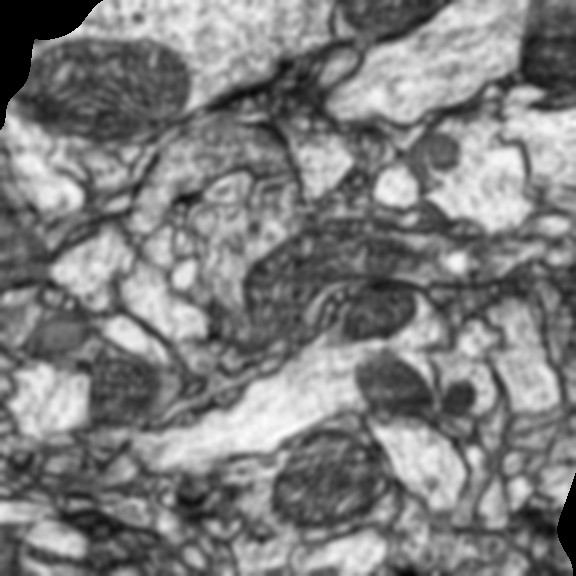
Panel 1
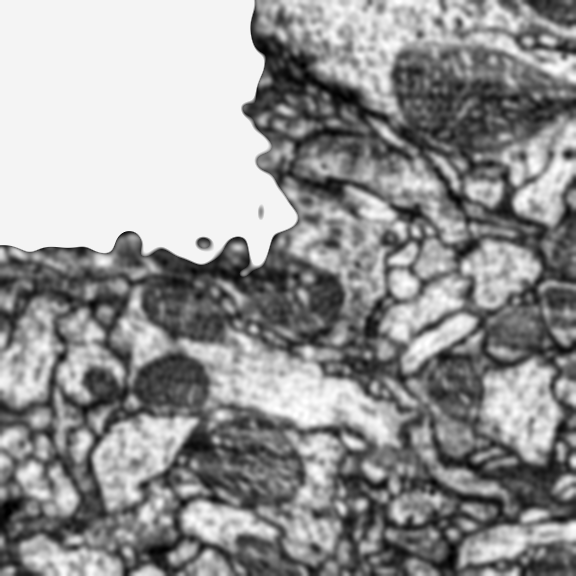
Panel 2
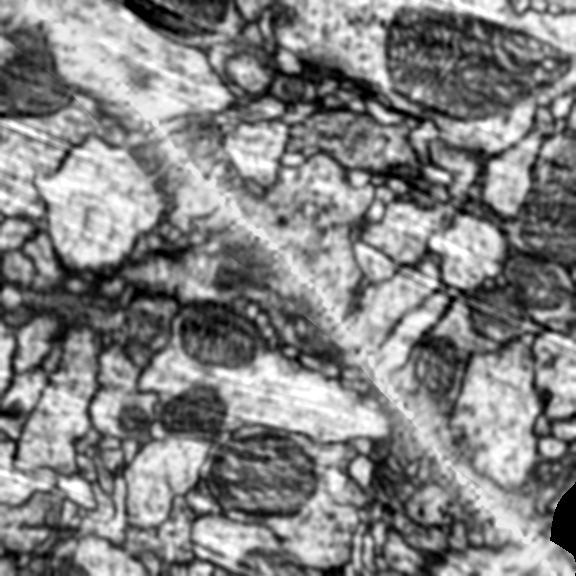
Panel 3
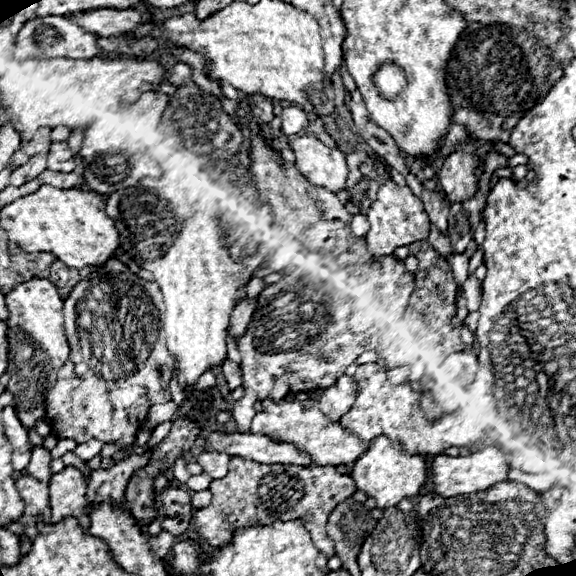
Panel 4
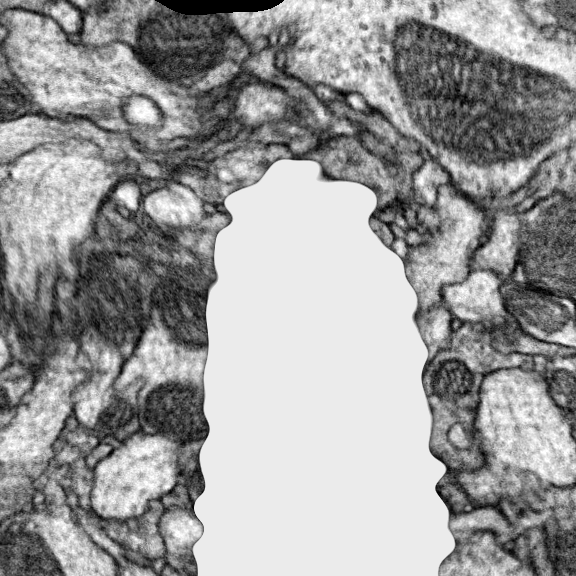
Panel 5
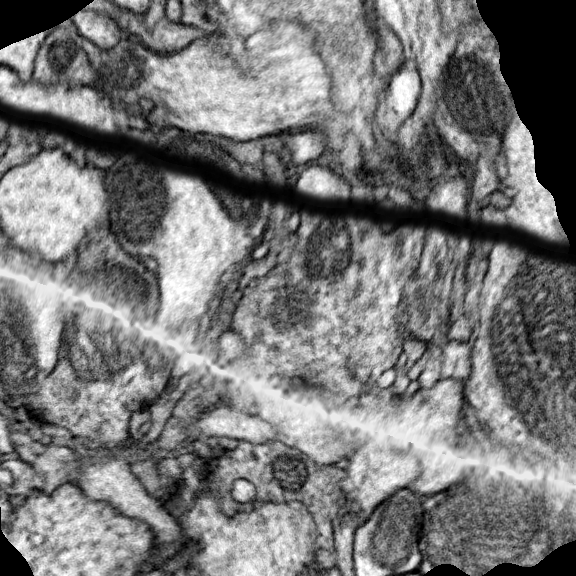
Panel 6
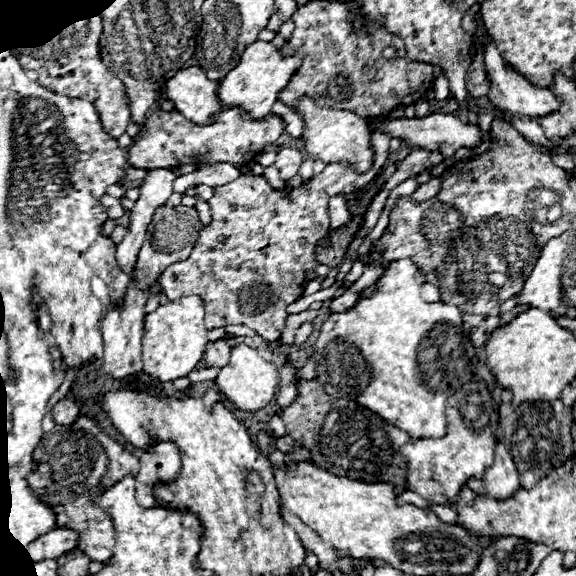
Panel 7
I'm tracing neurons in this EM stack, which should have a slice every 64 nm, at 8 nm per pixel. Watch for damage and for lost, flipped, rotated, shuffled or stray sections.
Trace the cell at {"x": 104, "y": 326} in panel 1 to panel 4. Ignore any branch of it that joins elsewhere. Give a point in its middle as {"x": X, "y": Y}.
{"x": 256, "y": 447}

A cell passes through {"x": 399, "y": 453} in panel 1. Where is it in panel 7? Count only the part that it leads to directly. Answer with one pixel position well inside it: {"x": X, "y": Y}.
{"x": 528, "y": 349}

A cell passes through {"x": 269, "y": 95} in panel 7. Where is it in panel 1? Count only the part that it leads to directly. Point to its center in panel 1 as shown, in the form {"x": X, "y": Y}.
{"x": 89, "y": 268}

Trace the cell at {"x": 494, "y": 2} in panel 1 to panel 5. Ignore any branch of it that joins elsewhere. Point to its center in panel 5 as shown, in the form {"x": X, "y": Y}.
{"x": 73, "y": 81}

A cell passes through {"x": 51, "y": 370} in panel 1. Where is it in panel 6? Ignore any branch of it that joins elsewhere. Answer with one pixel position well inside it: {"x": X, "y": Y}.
{"x": 256, "y": 559}

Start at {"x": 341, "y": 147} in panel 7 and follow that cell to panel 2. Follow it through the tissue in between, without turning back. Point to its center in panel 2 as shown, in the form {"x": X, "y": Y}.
{"x": 442, "y": 296}

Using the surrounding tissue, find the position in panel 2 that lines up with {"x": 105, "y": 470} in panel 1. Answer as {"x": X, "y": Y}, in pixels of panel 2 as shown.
{"x": 450, "y": 464}

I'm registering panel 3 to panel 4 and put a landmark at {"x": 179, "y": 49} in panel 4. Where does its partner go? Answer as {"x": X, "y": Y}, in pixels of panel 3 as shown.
{"x": 70, "y": 310}

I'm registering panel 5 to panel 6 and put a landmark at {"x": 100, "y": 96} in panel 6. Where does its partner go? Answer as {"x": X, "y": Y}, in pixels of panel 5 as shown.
{"x": 44, "y": 379}

